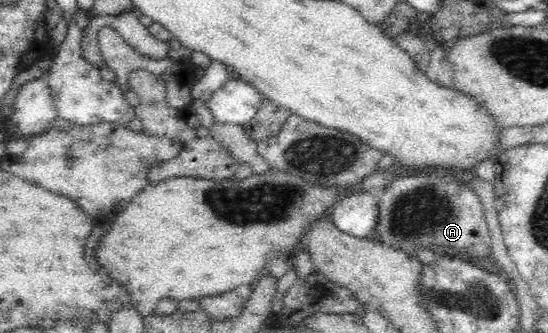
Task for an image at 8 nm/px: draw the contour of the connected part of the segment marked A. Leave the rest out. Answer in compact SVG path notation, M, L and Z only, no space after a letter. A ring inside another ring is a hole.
M439 171L401 172L392 183L385 187L377 201L377 225L371 240L377 240L389 247L399 248L409 256L416 257L419 248L429 249L438 255L459 256L463 260L485 259L491 252L491 238L485 220L485 212L479 198L468 185L461 185L455 173Z

